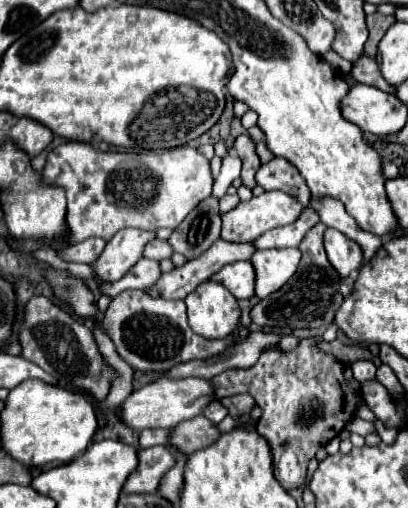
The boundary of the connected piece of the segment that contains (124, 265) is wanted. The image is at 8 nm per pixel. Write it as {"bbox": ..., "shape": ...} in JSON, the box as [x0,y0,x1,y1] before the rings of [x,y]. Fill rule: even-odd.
{"bbox":[93,230,155,282],"shape":[[[119,230],[119,234],[107,242],[101,258],[93,264],[97,276],[107,282],[117,282],[143,258],[143,250],[151,240],[155,240],[155,232],[149,230]]]}

